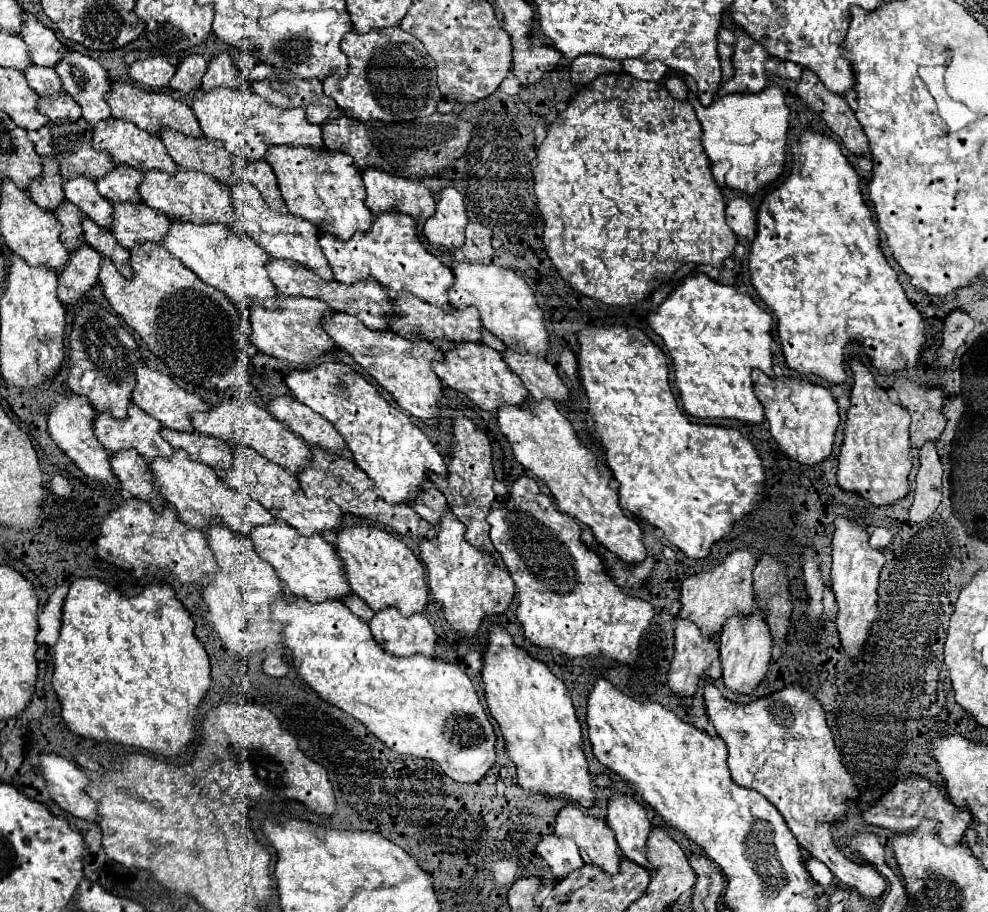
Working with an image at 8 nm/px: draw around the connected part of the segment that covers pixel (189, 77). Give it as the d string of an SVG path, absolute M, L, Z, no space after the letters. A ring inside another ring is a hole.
M193 53L193 55L187 55L179 65L177 65L177 71L171 79L171 87L181 91L181 93L189 93L191 89L199 87L201 85L201 75L205 73L205 55L201 53Z

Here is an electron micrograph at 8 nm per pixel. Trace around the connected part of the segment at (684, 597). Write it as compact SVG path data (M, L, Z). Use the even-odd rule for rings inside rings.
M751 547L733 549L719 565L687 577L681 585L681 611L679 617L691 619L707 635L721 631L727 617L735 613L751 613L755 609L753 599L753 569L757 565L757 555Z

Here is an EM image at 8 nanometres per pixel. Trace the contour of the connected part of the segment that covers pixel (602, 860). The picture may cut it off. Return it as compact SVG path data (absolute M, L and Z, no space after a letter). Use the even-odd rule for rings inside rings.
M565 803L555 817L555 833L573 837L585 863L597 863L601 869L617 873L621 853L605 819L587 815L575 803Z

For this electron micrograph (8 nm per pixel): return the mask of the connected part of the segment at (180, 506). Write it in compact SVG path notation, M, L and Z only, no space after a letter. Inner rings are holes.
M175 449L171 457L157 457L149 463L149 471L153 475L153 485L155 489L163 495L163 499L175 507L175 511L179 513L179 517L183 521L189 521L189 525L197 527L197 529L205 529L209 525L211 519L221 519L225 521L225 525L229 525L231 531L235 531L237 535L241 535L243 541L251 541L248 539L247 533L261 523L271 523L275 521L271 517L271 513L255 499L251 499L249 493L239 493L231 487L227 487L225 483L221 483L221 479L217 477L217 473L199 463L193 461L185 451Z

